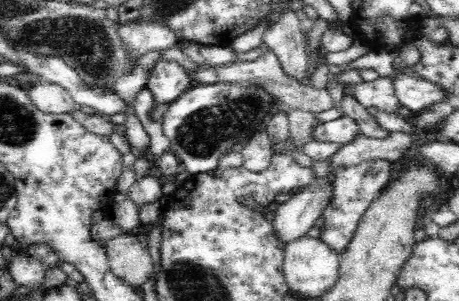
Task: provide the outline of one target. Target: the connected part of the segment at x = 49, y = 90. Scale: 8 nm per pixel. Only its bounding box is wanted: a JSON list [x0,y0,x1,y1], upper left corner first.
[27,82,78,114]

